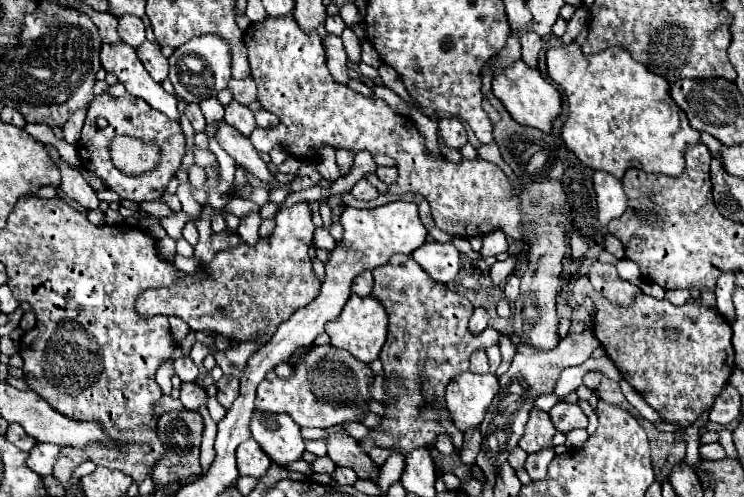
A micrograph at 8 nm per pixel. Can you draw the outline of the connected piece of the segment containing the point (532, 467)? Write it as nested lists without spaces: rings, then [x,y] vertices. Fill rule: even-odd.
[[[554,448],[540,450],[536,454],[528,454],[524,468],[532,480],[542,480],[542,478],[546,478],[546,470],[548,470],[548,464],[552,462],[552,458],[554,458]]]

